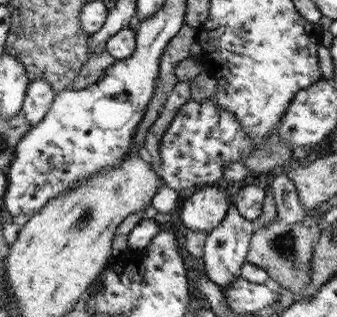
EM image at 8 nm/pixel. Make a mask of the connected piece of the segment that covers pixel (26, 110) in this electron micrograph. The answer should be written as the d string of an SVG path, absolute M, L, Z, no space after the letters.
M35 79L26 85L22 113L26 122L33 127L47 113L54 97L54 91L44 79Z

